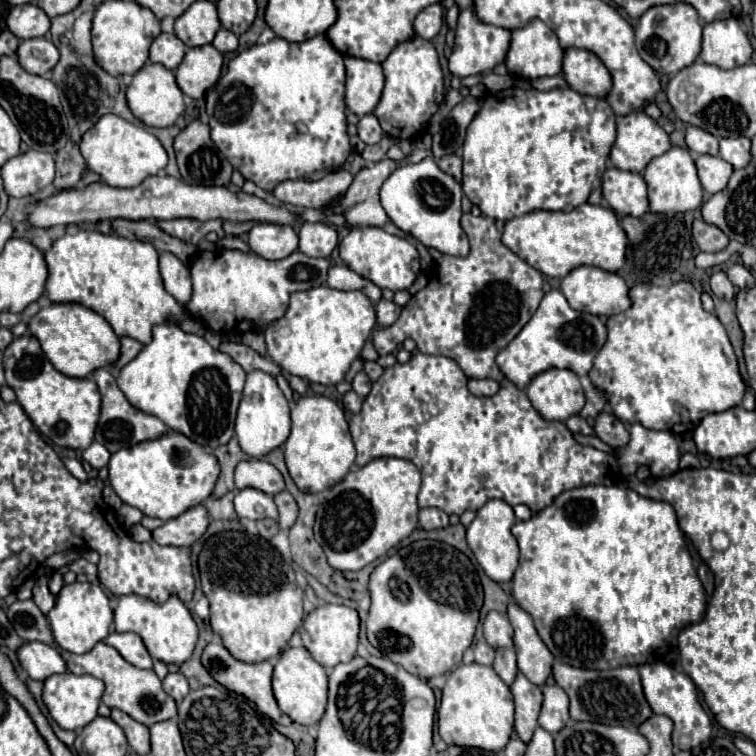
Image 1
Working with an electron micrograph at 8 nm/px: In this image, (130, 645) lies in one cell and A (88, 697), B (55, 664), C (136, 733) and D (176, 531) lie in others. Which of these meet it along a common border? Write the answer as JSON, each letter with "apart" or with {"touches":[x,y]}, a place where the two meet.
{"A":"apart","B":"apart","C":"apart","D":"apart"}

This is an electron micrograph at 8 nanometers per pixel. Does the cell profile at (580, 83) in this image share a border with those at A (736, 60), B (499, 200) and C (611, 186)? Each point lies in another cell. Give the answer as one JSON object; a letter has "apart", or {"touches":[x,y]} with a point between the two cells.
{"A":"apart","B":{"touches":[583,93]},"C":"apart"}

